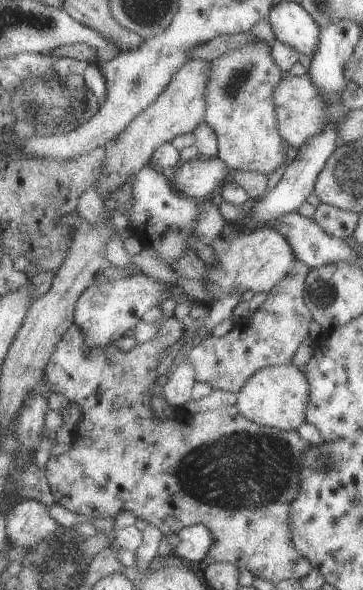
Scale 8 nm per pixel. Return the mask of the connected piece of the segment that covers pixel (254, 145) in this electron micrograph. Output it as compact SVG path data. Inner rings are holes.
M265 42L251 43L212 61L211 80L206 94L208 109L205 122L211 123L217 131L220 138L219 157L228 162L232 169L271 176L279 167L291 164L291 160L287 159L287 153L283 149L285 139L280 131L280 118L275 100L276 90L287 76L289 74L281 70L277 64L273 47L269 47Z

